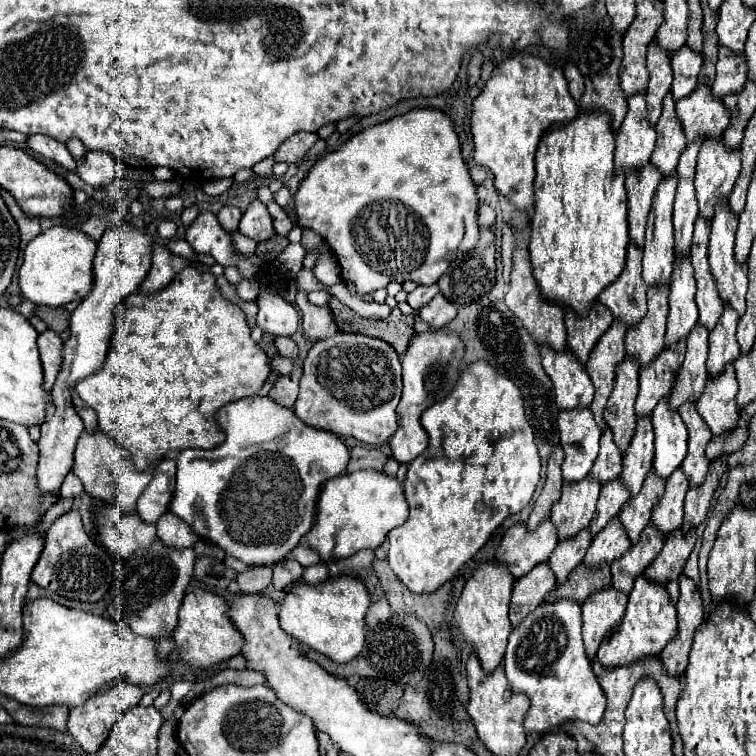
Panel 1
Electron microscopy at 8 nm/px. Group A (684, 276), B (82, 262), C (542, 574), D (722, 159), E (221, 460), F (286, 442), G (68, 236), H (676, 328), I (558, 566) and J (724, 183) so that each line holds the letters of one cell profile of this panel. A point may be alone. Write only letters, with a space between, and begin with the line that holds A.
A H
B G
C
D J
E F
I

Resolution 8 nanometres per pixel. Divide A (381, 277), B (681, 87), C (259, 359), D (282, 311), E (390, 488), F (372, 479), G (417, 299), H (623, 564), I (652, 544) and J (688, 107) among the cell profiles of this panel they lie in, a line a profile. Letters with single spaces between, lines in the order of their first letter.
A
B
C
D
E F
G
H I
J

